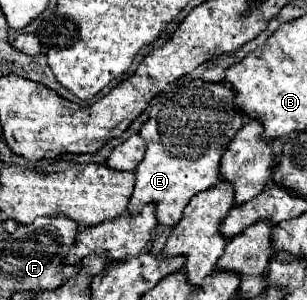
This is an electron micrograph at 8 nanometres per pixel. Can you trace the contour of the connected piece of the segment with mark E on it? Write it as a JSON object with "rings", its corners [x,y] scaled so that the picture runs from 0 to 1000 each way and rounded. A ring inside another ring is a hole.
{"rings":[[[658,263],[554,277],[489,357],[489,397],[456,423],[456,457],[476,477],[476,517],[443,557],[443,617],[417,677],[417,710],[450,717],[476,677],[508,683],[508,730],[521,750],[567,757],[593,730],[593,697],[651,637],[697,623],[717,603],[710,550],[756,470],[762,443],[801,410],[801,390],[762,350],[762,303],[730,277],[671,277]]]}

